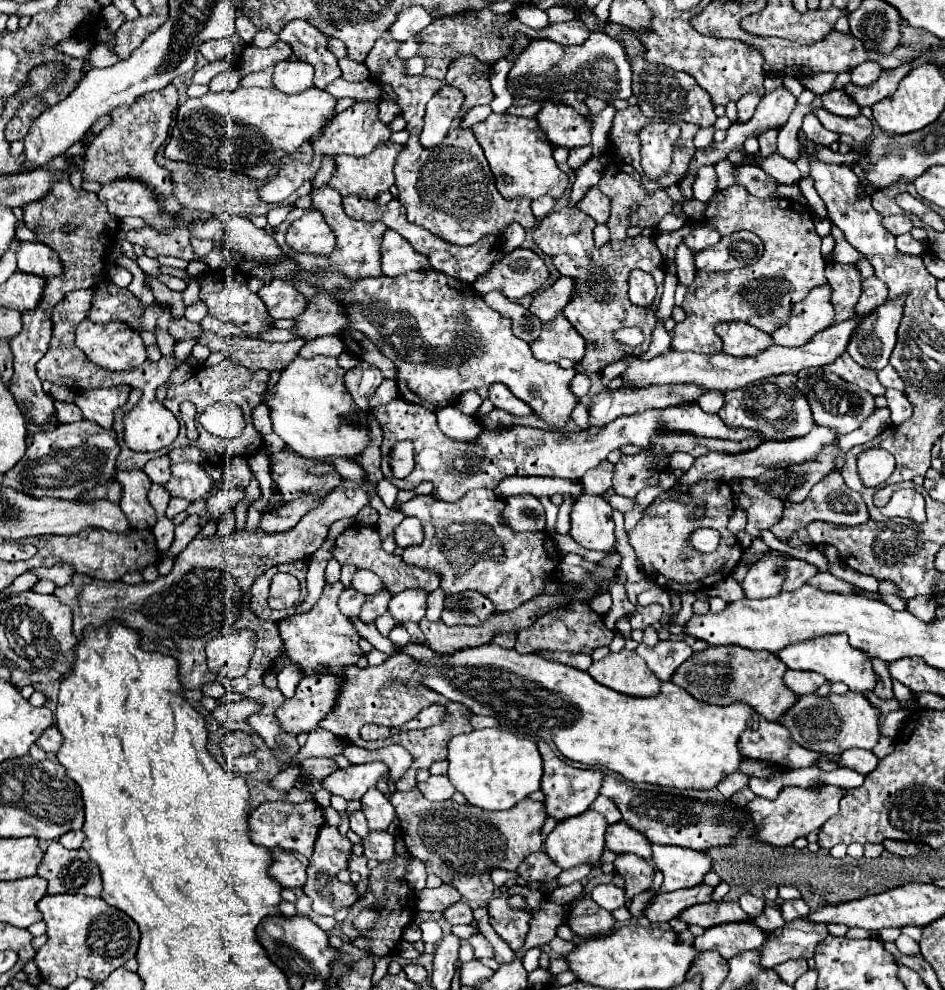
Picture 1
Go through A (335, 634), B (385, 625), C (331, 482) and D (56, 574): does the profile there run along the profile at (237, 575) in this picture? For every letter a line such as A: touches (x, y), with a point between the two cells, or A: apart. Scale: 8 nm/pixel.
A: touches (280, 638)
B: apart
C: touches (333, 489)
D: touches (70, 581)

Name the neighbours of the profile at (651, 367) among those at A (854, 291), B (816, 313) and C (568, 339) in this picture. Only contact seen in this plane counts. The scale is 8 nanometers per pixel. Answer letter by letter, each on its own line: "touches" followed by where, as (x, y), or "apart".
A: touches (844, 320)
B: touches (802, 344)
C: apart

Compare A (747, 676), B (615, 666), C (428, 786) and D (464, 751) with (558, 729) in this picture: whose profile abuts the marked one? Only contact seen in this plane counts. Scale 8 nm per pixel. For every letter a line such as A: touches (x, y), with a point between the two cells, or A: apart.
A: touches (708, 702)
B: touches (622, 692)
C: apart
D: touches (515, 734)

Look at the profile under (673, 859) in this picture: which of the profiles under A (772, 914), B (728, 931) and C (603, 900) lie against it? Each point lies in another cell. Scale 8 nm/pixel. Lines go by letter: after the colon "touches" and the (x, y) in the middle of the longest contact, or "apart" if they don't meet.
A: apart
B: apart
C: apart

